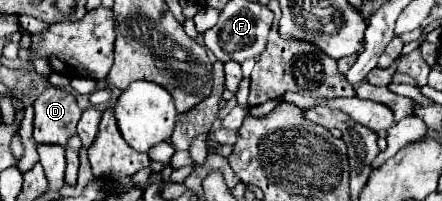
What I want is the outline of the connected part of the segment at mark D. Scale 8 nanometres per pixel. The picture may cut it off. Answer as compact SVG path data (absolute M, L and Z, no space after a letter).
M49 87L35 99L33 139L37 143L65 145L75 135L81 109L71 93L65 89Z

